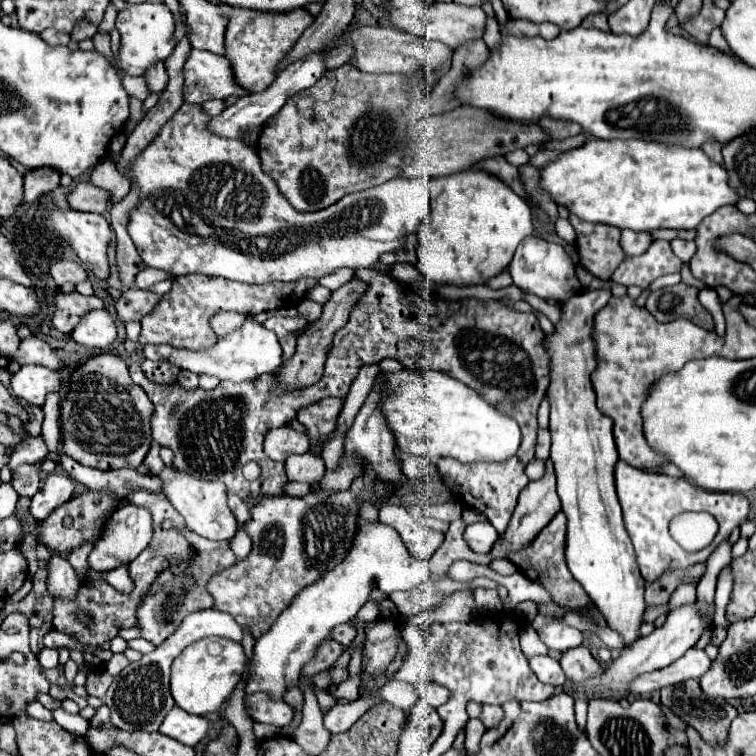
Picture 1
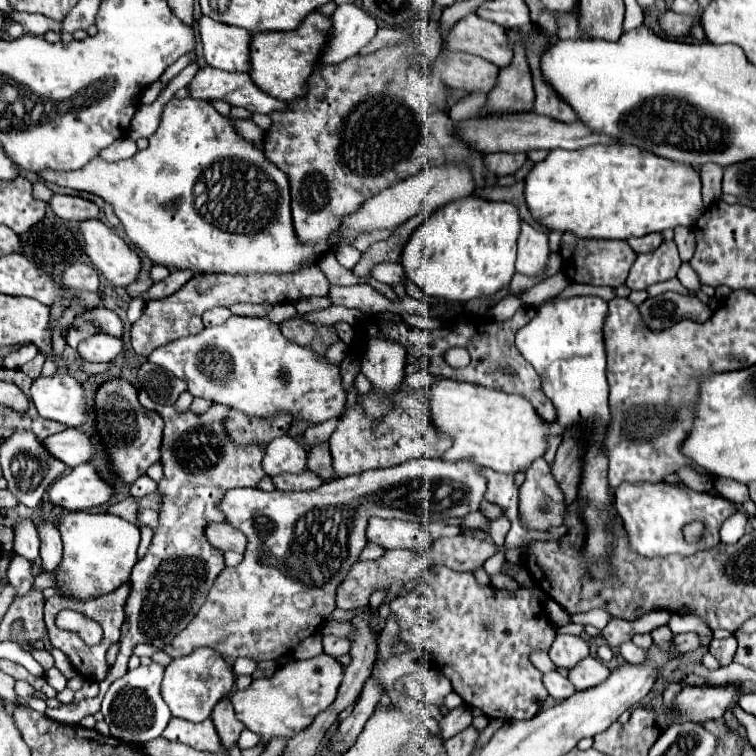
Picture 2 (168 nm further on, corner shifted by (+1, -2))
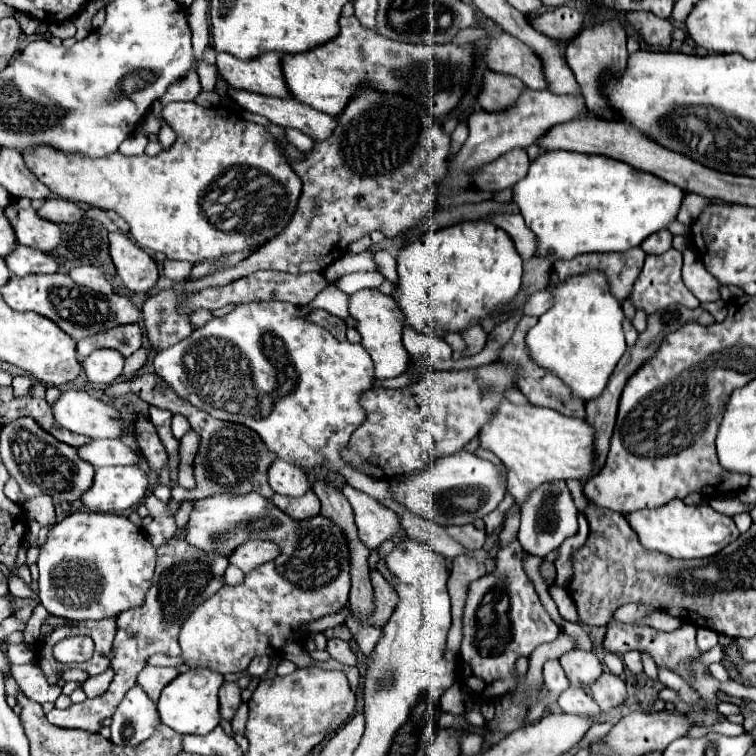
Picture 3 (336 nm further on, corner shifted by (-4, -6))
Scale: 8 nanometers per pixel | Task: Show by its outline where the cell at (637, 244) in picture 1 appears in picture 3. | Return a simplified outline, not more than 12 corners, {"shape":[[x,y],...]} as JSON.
{"shape":[[667,229],[647,237],[645,253],[663,253],[671,249],[673,235]]}

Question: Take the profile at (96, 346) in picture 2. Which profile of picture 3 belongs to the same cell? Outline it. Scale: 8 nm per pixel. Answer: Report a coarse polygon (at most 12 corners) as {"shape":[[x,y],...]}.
{"shape":[[115,349],[85,357],[89,381],[105,385],[121,375],[125,357]]}

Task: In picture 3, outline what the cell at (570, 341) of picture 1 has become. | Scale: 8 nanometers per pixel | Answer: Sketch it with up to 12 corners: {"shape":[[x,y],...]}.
{"shape":[[593,271],[551,287],[529,357],[583,401],[627,347],[621,303]]}

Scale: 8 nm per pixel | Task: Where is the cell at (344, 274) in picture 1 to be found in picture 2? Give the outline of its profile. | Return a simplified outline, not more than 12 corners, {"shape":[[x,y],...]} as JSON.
{"shape":[[344,245],[334,255],[340,265],[354,269],[362,253]]}

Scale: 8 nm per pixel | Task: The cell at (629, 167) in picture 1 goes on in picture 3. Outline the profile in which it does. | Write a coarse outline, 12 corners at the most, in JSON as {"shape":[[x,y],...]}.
{"shape":[[541,153],[513,187],[537,257],[639,247],[685,191]]}

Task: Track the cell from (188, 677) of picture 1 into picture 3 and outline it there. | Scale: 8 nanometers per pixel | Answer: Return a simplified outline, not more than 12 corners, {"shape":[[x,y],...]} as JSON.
{"shape":[[179,673],[159,697],[161,721],[207,735],[219,717],[223,675]]}

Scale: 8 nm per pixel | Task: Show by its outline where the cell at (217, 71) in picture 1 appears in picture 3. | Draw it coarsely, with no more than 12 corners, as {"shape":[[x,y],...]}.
{"shape":[[227,89],[241,109],[323,141],[337,121],[295,99]]}

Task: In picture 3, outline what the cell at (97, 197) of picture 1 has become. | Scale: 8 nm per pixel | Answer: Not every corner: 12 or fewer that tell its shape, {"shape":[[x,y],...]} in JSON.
{"shape":[[47,199],[37,213],[53,223],[75,223],[83,211],[73,201]]}

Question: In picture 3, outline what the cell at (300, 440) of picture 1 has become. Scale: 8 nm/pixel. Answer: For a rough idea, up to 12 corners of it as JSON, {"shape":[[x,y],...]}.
{"shape":[[275,459],[269,483],[275,493],[299,497],[309,489],[299,465]]}

